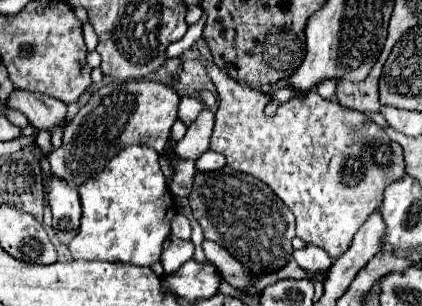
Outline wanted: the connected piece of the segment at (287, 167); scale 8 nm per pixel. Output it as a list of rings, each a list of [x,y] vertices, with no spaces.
[[[203,40],[197,42],[197,48],[211,64],[207,74],[217,86],[219,94],[219,108],[215,112],[215,128],[209,148],[223,154],[227,158],[227,166],[231,166],[233,170],[253,174],[255,178],[267,182],[267,186],[277,196],[281,196],[281,200],[295,214],[297,236],[303,242],[311,242],[323,248],[325,252],[329,252],[331,258],[347,252],[355,232],[363,226],[367,216],[381,206],[385,186],[405,174],[403,148],[397,142],[389,140],[383,128],[371,122],[365,114],[345,110],[339,106],[339,102],[321,98],[317,90],[311,90],[303,98],[291,98],[283,102],[277,114],[267,118],[263,114],[263,108],[269,104],[271,96],[251,86],[243,86],[231,80],[227,74],[219,72],[219,68],[215,68],[211,56],[207,54],[207,46],[203,44]]]

